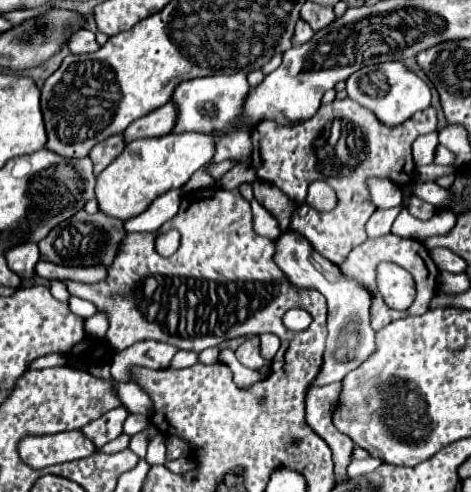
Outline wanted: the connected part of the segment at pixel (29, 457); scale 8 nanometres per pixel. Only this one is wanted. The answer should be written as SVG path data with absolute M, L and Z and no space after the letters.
M62 431L54 435L30 435L18 443L20 459L32 469L44 469L54 463L66 463L88 457L96 451L94 443L80 431Z

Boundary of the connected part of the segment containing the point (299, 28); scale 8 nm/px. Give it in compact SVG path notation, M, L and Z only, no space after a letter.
M298 21L298 23L296 23L294 43L306 43L306 41L310 41L310 39L312 39L312 35L314 35L314 31L310 29L310 25L308 25L308 23L304 23L304 21Z

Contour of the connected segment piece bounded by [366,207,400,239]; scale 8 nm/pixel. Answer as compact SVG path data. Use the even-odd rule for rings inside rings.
M394 207L394 209L388 209L388 211L376 211L366 223L368 237L374 239L374 237L390 233L390 227L392 227L398 213L400 213L400 207Z

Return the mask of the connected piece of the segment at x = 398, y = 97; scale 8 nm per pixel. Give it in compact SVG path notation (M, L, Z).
M392 61L392 63L380 63L380 65L368 65L356 73L352 73L346 81L346 91L348 97L360 103L362 107L370 109L376 119L388 127L404 123L408 117L412 117L416 111L422 111L430 107L430 89L428 85L408 71L404 63Z

